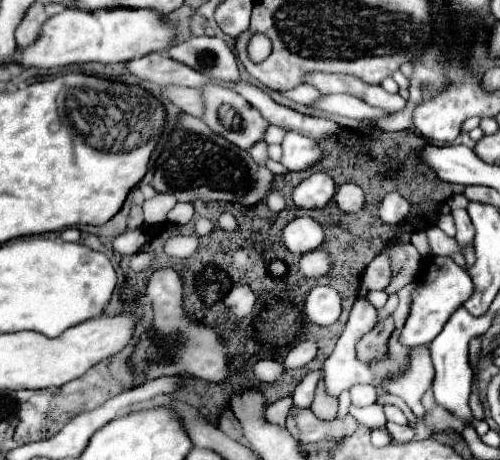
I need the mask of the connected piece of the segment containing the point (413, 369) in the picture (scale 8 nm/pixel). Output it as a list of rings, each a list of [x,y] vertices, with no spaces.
[[[422,345],[412,353],[408,371],[402,377],[384,383],[384,387],[388,393],[402,397],[408,405],[414,405],[420,401],[432,379],[434,379],[434,367],[430,361],[430,351],[426,345]]]

